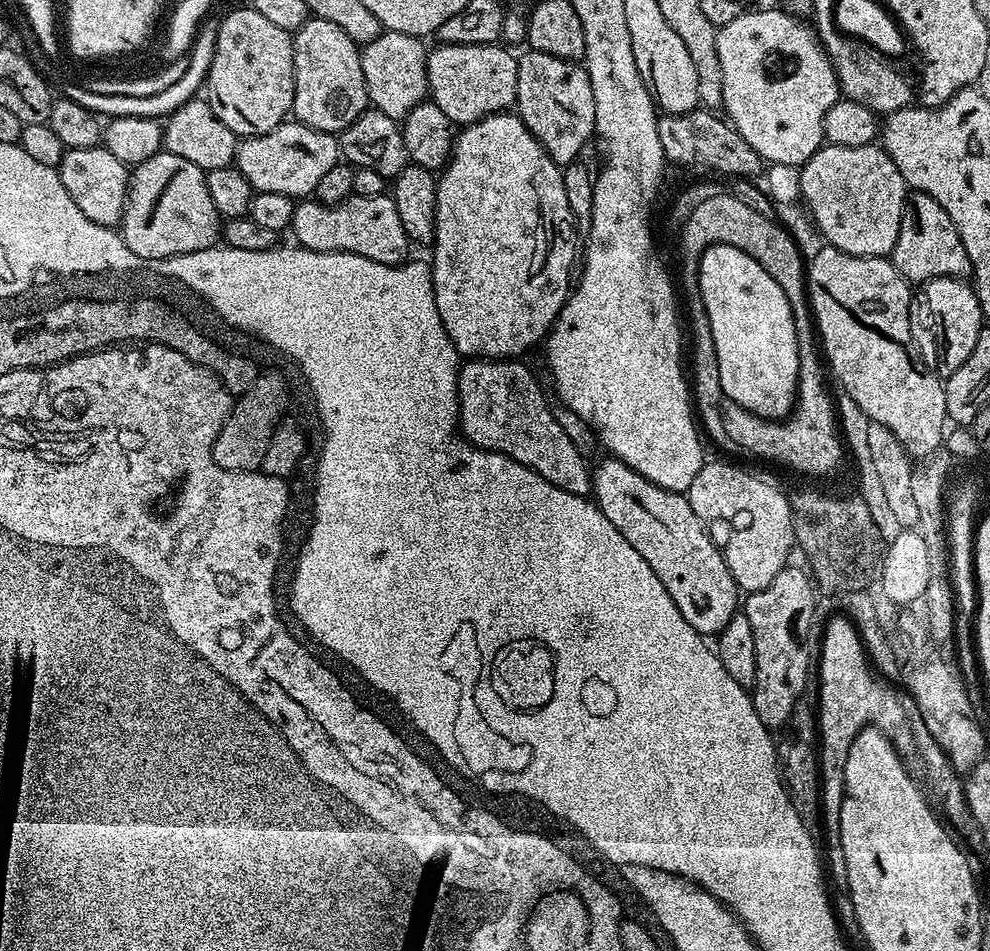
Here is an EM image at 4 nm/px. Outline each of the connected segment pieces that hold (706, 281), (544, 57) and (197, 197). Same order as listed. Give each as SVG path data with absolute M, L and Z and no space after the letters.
M712 244L700 255L700 300L710 322L710 334L714 338L714 350L718 358L718 374L725 397L733 405L768 420L780 420L788 416L796 401L798 382L798 342L794 330L794 318L782 286L750 258L738 246Z
M531 50L525 51L525 56L522 55L517 59L518 66L518 86L516 87L516 102L514 105L515 111L518 113L520 121L530 130L530 134L534 134L534 138L544 147L546 154L550 154L553 162L561 166L567 166L577 159L576 156L584 148L584 143L589 139L593 139L596 130L596 119L594 118L594 90L590 90L590 78L588 72L579 63L563 60L562 58L554 58L554 54L542 54Z
M166 151L154 153L131 169L124 219L118 231L138 258L161 260L213 247L222 236L222 217L206 190L205 171L186 158Z

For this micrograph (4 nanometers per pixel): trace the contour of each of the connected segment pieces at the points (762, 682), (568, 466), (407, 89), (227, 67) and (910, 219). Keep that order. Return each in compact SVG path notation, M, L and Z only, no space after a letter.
M787 565L770 586L749 593L742 606L742 614L749 619L754 635L756 674L751 698L758 718L770 730L788 723L808 678L810 658L806 640L814 616L816 590L809 573L801 568Z
M469 359L461 363L458 382L458 406L460 407L460 419L458 432L474 448L484 448L488 452L497 452L503 456L509 456L514 462L534 470L546 482L566 490L570 494L588 496L592 491L592 474L589 461L584 460L578 454L577 448L570 442L565 431L558 426L555 420L553 405L548 405L536 376L515 360L474 360Z
M384 30L363 45L360 62L362 78L366 80L369 105L386 114L391 120L403 121L404 116L414 110L414 106L425 103L428 96L428 52L424 44L421 37Z
M251 6L236 8L220 20L206 99L210 110L230 126L237 138L261 136L289 119L296 85L292 38L293 33L273 26Z
M913 191L905 202L898 242L894 242L890 259L904 279L916 286L943 276L968 278L972 275L966 246L962 246L962 238L958 238L958 230L954 222L950 222L950 214L946 214L946 210L942 210L942 206L924 192Z

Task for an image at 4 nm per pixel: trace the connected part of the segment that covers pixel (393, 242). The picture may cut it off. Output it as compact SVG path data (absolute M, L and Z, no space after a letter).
M351 195L340 204L321 204L315 198L304 198L297 203L290 232L296 235L295 243L301 248L309 248L312 252L349 252L358 254L362 258L370 258L370 262L382 262L383 264L403 264L409 255L410 241L406 230L402 230L402 218L398 218L396 204L391 195L375 196L374 198L362 198Z

